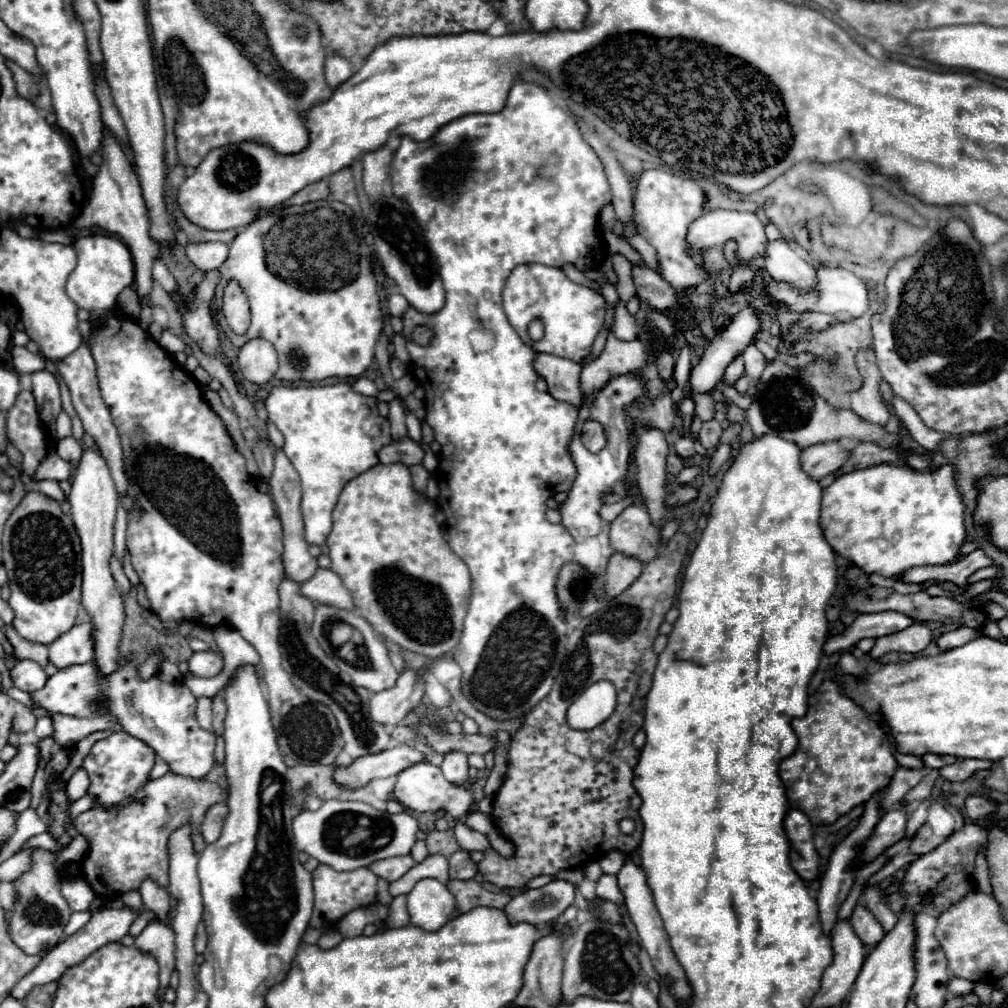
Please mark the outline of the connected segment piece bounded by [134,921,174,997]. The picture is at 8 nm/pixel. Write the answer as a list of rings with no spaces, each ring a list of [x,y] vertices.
[[[152,921],[134,941],[134,945],[144,951],[150,953],[158,967],[160,967],[160,987],[158,987],[158,997],[164,995],[168,983],[170,983],[170,975],[174,971],[174,931],[160,923],[160,921]]]

